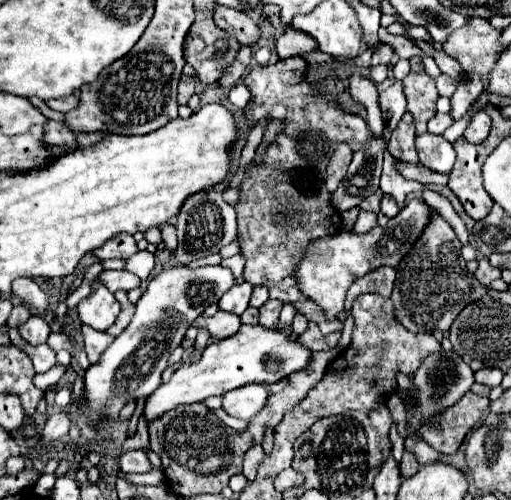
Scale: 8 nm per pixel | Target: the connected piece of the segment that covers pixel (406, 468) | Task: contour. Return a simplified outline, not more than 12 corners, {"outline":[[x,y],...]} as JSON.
{"outline":[[404,451],[400,473],[404,479],[418,471],[412,451]]}

